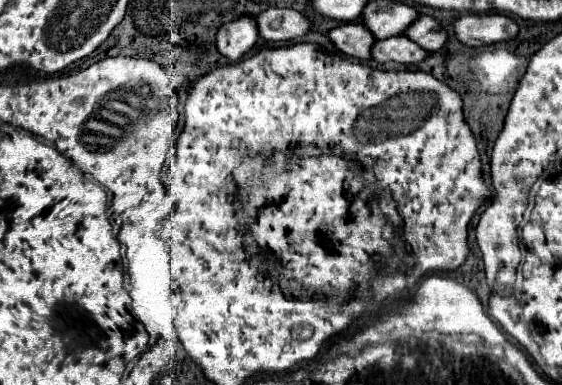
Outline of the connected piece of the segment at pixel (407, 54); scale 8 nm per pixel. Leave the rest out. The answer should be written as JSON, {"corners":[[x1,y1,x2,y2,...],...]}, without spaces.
{"corners":[[406,35,388,37,384,41,378,41,372,49,372,59,384,63,384,61,398,61,398,63,420,63,430,55,430,51,422,49,414,41,410,41]]}

